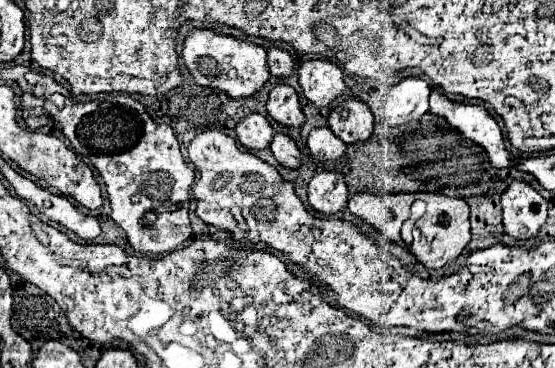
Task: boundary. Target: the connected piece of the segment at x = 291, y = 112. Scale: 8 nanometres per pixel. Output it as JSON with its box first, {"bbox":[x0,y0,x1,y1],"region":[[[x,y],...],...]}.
{"bbox":[266,84,304,128],"region":[[[276,84],[270,90],[266,110],[276,122],[280,122],[284,126],[294,128],[294,126],[304,124],[304,114],[302,114],[302,108],[300,108],[298,94],[288,84]]]}

